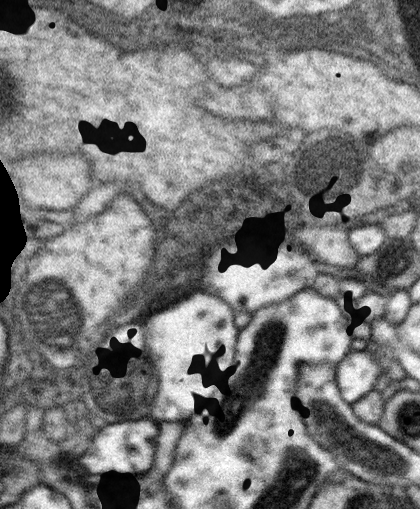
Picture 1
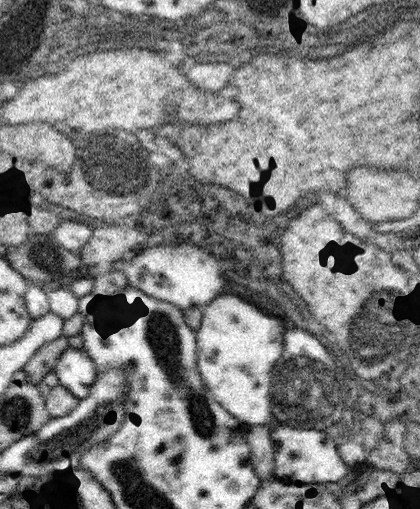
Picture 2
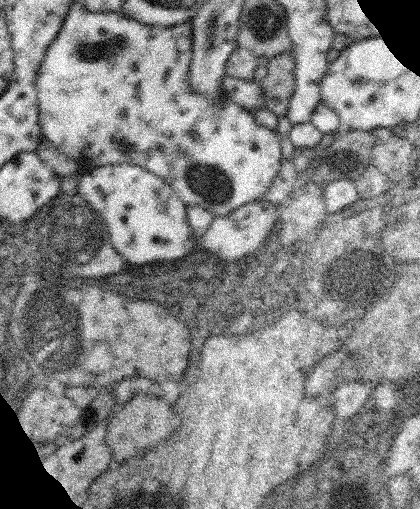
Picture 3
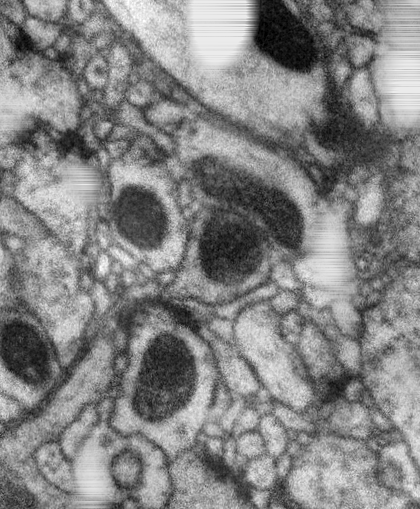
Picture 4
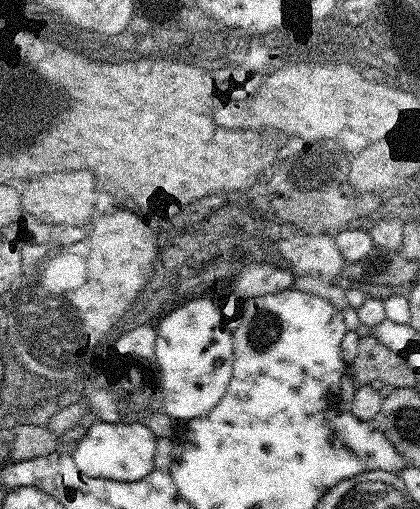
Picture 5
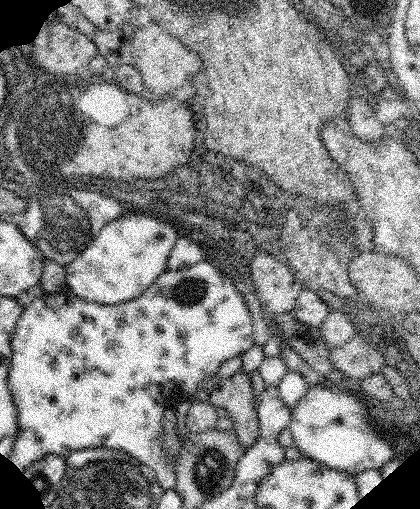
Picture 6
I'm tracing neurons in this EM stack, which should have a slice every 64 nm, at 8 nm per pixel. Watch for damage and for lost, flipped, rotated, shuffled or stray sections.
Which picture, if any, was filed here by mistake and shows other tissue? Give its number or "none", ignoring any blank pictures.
4

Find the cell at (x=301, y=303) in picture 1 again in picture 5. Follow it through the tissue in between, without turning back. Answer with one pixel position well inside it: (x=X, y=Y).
(x=253, y=469)

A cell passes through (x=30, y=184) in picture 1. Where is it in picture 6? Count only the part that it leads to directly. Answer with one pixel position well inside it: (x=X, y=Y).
(x=164, y=64)

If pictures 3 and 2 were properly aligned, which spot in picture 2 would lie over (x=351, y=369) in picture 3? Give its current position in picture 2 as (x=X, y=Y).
(x=182, y=100)

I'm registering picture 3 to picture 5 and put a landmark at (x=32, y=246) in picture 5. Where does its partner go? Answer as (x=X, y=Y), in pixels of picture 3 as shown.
(x=90, y=400)

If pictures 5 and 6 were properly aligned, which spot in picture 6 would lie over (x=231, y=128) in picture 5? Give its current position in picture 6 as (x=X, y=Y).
(x=322, y=138)

